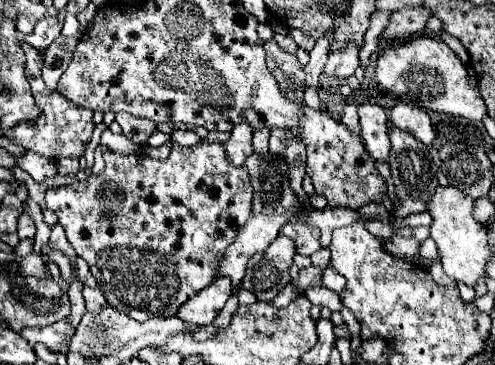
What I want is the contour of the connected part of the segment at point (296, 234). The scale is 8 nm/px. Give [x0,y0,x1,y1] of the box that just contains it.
[281,220,321,256]

